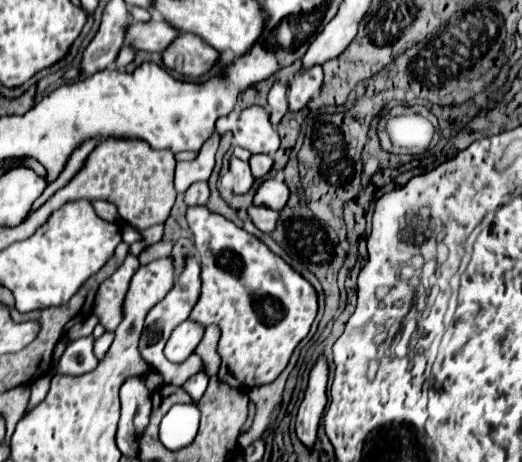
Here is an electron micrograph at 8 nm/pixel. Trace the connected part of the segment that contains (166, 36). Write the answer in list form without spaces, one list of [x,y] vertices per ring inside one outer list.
[[[148,21],[148,23],[134,23],[128,27],[126,41],[132,43],[136,49],[164,53],[172,41],[176,41],[180,31],[172,27],[168,21]]]

